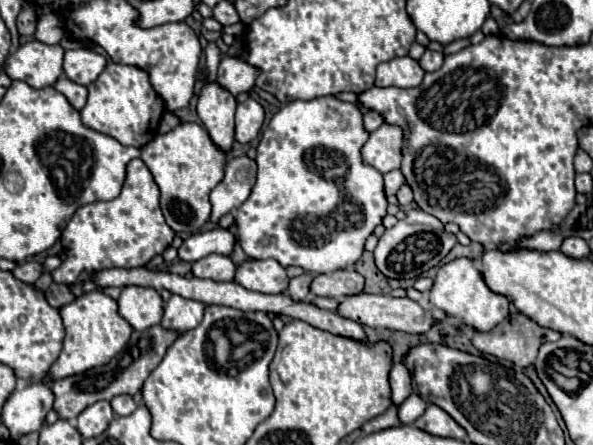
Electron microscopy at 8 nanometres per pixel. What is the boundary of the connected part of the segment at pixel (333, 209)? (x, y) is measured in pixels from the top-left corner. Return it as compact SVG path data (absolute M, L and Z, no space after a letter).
M324 96L324 98L314 98L314 100L294 100L292 104L284 104L274 118L270 120L268 128L262 132L260 144L256 148L256 164L258 164L258 176L256 176L256 184L252 188L252 194L248 196L248 200L234 212L236 218L236 226L238 226L238 242L242 246L242 250L246 252L248 258L252 260L264 260L264 258L274 258L278 260L284 268L286 266L300 266L306 272L316 272L316 274L330 274L336 270L344 270L344 268L352 268L358 258L364 252L364 242L366 238L374 232L374 228L382 222L382 218L386 216L386 192L384 192L384 176L370 164L364 164L362 160L362 146L366 144L366 140L370 138L368 130L364 128L364 116L360 112L360 108L356 104L350 102L342 102L336 96Z

